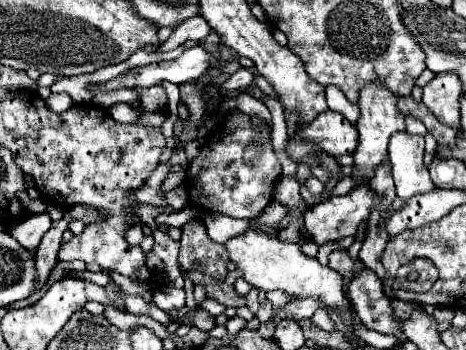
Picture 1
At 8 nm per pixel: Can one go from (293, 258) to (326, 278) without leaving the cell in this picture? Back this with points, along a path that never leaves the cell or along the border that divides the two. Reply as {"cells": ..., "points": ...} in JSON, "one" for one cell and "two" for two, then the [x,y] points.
{"cells":"one","points":[[309,272]]}

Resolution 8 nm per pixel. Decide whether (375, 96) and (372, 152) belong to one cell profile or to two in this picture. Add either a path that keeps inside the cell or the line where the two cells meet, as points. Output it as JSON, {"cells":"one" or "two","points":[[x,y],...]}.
{"cells":"one","points":[[371,124]]}

